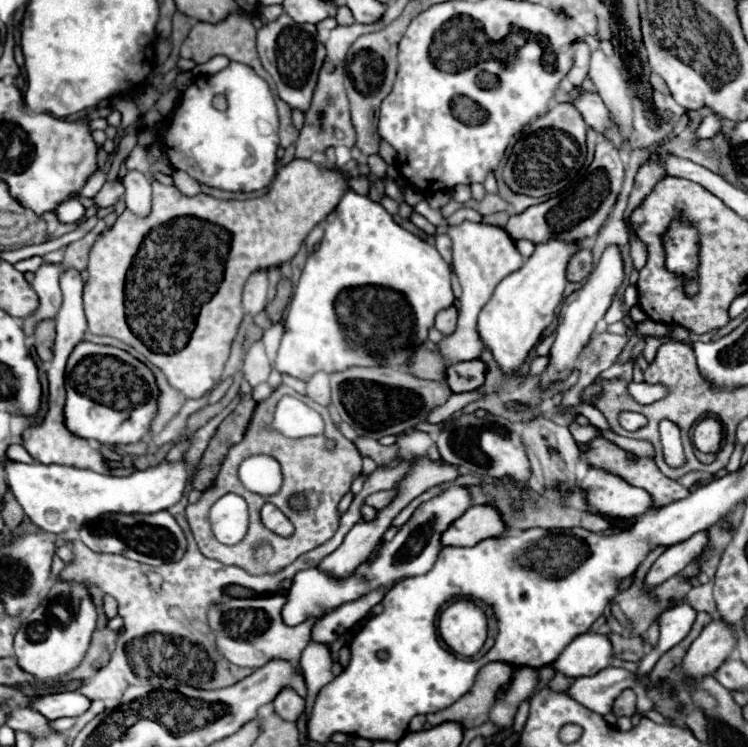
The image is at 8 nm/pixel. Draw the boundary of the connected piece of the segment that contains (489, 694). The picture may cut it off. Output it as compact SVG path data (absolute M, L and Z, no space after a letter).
M488 663L480 669L474 687L460 697L454 705L428 715L428 723L432 727L454 721L460 723L464 729L478 727L488 721L492 711L492 703L496 703L496 693L500 687L512 681L512 665L508 663Z

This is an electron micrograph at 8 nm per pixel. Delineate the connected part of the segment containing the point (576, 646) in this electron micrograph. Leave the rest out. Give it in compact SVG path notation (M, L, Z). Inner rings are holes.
M584 633L578 635L552 663L552 667L566 677L590 677L608 667L612 659L612 645L606 635Z

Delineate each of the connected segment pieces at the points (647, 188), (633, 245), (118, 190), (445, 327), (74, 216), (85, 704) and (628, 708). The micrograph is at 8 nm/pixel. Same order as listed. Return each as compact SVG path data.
M650 161L648 165L640 167L640 171L634 177L634 189L628 197L628 207L626 207L626 215L632 213L634 207L638 207L642 203L642 199L652 191L652 187L664 177L660 165L656 161Z
M630 241L630 259L632 259L632 265L640 271L642 267L644 267L644 263L646 263L646 247L644 247L644 243L640 243L640 241Z
M108 181L104 183L104 187L100 189L100 193L96 193L94 197L94 205L96 207L110 207L118 197L124 195L124 187L118 181Z
M448 307L448 309L442 309L438 311L436 315L436 329L442 333L442 335L450 335L454 329L456 329L456 307Z
M68 199L56 209L56 215L60 223L72 223L72 221L78 221L84 215L84 211L86 209L78 199Z
M64 691L44 697L32 697L30 709L42 713L46 719L60 719L60 717L78 717L90 707L90 701L76 693L76 691Z
M624 689L624 691L618 695L618 699L614 701L612 713L614 713L616 717L622 717L622 715L632 717L634 711L636 711L636 695L634 695L632 689Z

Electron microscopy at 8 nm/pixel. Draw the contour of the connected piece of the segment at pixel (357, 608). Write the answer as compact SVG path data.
M378 589L370 595L366 595L364 599L358 599L356 603L344 603L336 611L318 619L316 625L312 627L312 641L324 643L324 645L334 643L340 635L348 633L358 621L362 621L370 613L370 609L382 601L384 593L386 593L386 589Z

